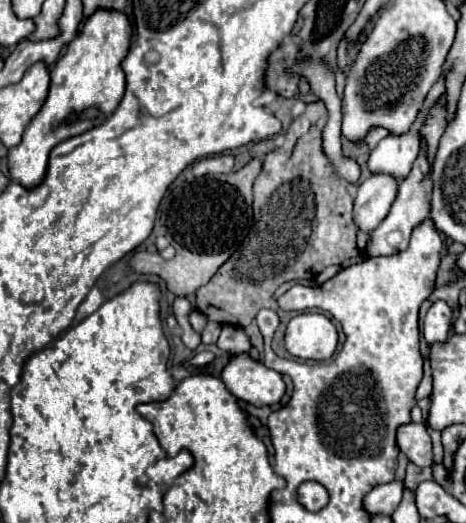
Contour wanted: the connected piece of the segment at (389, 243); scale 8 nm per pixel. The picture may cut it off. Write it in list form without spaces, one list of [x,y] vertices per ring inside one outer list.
[[[421,146],[419,156],[413,162],[413,170],[405,182],[399,184],[399,194],[397,200],[391,206],[391,212],[387,218],[371,232],[371,240],[367,244],[367,254],[369,256],[391,256],[397,252],[403,252],[409,246],[409,238],[413,232],[413,226],[419,226],[427,216],[429,216],[429,194],[433,192],[433,180],[431,180],[431,166],[425,162],[425,146]]]

